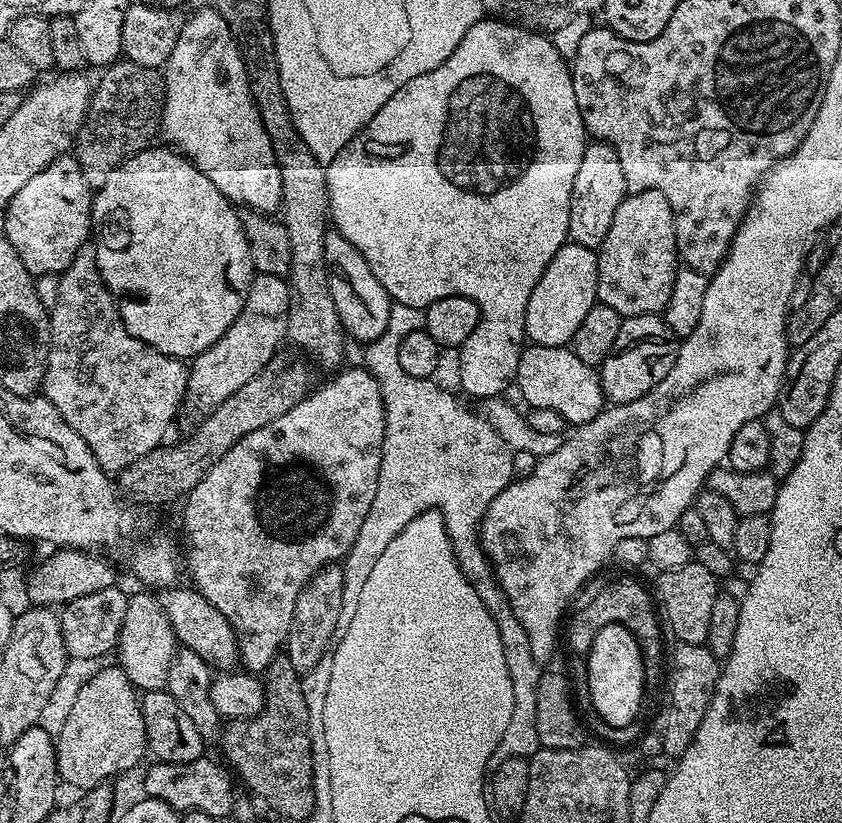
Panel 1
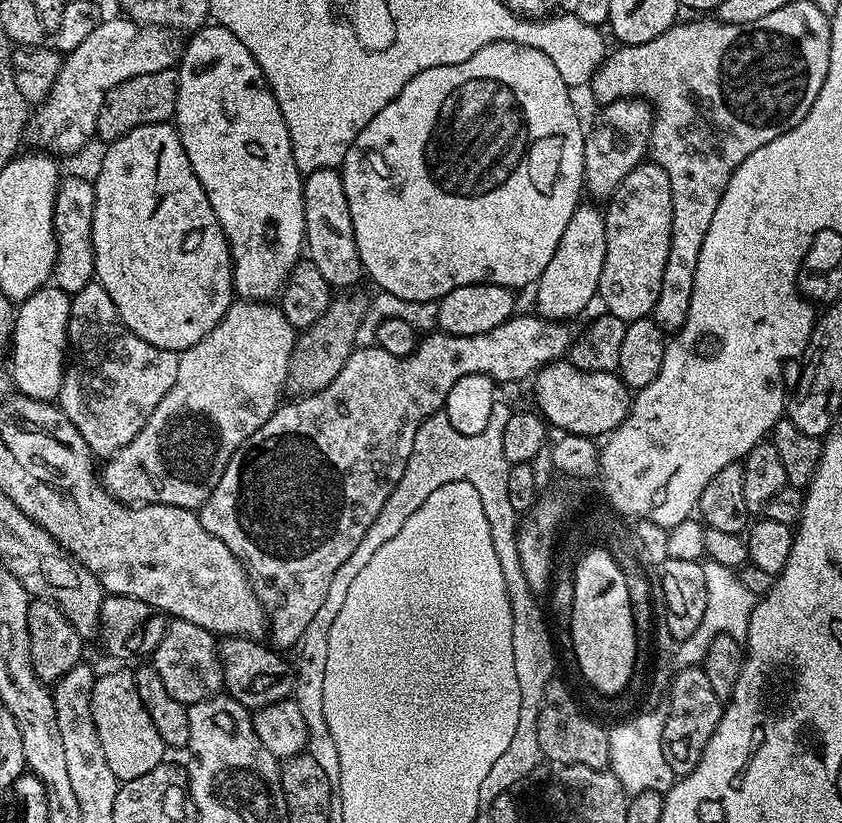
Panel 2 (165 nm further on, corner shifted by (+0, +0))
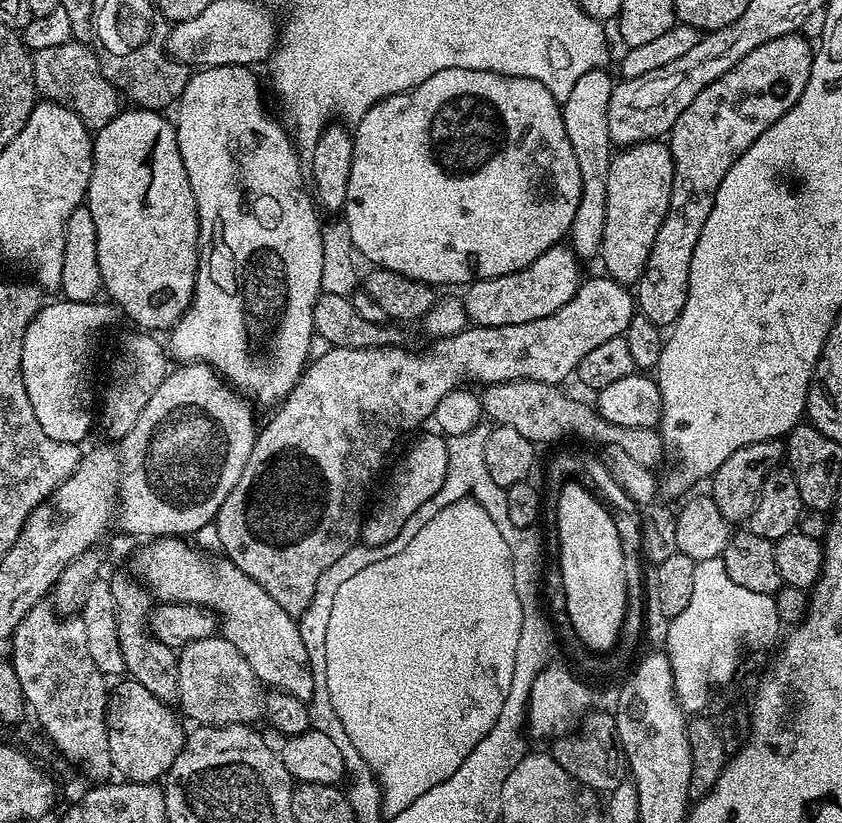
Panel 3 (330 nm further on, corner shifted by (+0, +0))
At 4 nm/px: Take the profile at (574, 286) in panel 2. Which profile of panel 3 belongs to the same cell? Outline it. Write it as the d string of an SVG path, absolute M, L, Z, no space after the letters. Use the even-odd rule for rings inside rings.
M601 68L586 72L576 81L568 98L561 103L563 125L570 146L574 149L582 181L582 194L579 195L568 240L573 252L582 260L593 259L597 255L604 233L607 175L614 155L609 138L609 104L614 79L608 73L607 69Z

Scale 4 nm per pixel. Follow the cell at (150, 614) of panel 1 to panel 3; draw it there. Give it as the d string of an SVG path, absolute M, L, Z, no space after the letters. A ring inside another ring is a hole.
M223 634L198 638L179 649L178 655L178 708L197 725L247 724L251 725L265 715L266 692L260 680L250 670L250 662Z

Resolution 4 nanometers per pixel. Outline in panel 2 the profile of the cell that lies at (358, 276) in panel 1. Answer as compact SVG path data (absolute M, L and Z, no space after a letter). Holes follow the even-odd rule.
M323 168L307 173L304 182L304 243L306 256L318 266L322 278L333 289L348 290L365 275L354 238L354 226L350 218L350 202L346 202L346 190L340 172Z

